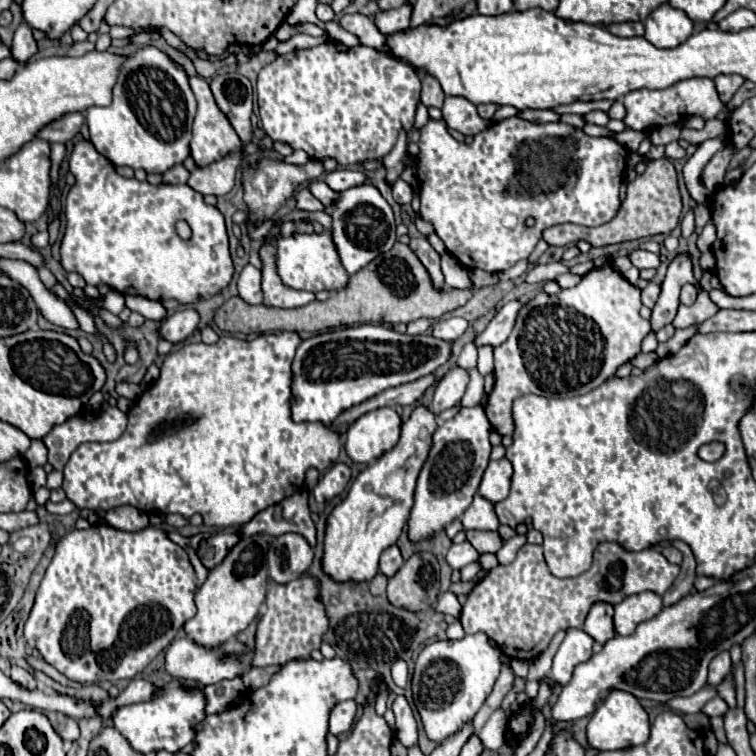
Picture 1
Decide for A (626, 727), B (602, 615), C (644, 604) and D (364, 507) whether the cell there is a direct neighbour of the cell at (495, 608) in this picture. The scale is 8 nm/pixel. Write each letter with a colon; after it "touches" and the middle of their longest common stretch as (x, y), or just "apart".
A: apart
B: touches (591, 606)
C: touches (637, 593)
D: apart

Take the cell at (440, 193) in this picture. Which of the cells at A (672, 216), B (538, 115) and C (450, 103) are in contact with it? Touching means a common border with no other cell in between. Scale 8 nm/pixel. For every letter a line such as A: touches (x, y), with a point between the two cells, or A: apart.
A: touches (583, 225)
B: touches (536, 123)
C: touches (483, 129)

